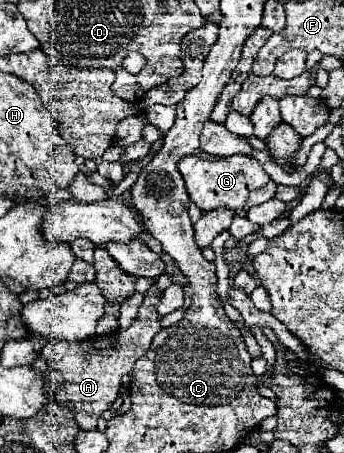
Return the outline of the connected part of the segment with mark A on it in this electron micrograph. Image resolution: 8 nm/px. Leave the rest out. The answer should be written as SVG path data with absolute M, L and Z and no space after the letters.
M152 285L144 303L140 305L140 313L136 321L126 331L118 329L110 335L92 337L90 341L84 341L84 343L56 341L44 347L42 357L46 361L52 361L52 367L60 371L66 379L64 387L60 387L60 391L56 391L54 397L74 413L74 421L78 423L80 429L84 431L96 429L100 415L108 411L110 405L116 401L122 387L122 377L134 369L134 363L140 359L140 355L144 355L144 351L148 351L152 337L160 331L162 317L156 315L156 303L160 301L158 297L160 297L160 291L156 285Z

